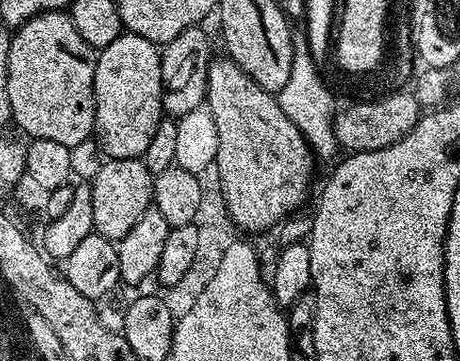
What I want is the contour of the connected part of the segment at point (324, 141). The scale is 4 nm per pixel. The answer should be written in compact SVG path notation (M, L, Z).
M292 33L291 40L293 60L289 67L289 80L285 80L285 88L277 91L279 107L281 112L285 112L285 116L289 116L289 120L297 126L316 159L331 157L334 159L336 157L334 154L340 153L341 150L337 136L334 135L334 120L337 113L335 98L319 75L321 70L308 50L306 33Z

